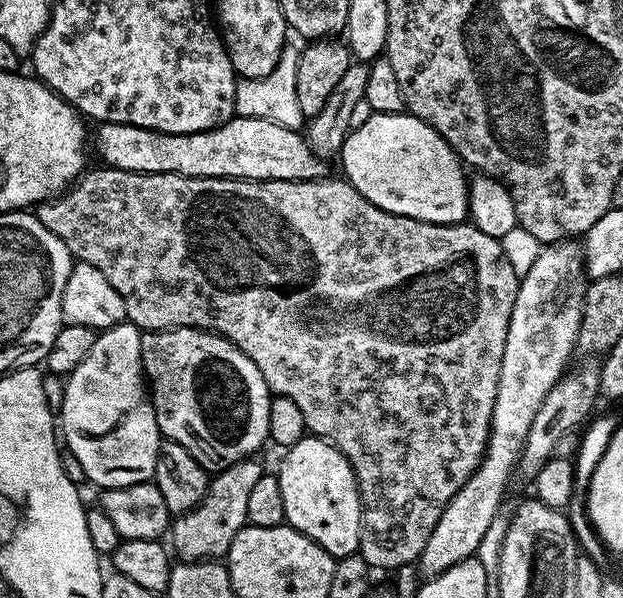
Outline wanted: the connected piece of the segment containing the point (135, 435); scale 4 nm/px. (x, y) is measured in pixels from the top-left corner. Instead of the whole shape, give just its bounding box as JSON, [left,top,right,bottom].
[60,321,164,489]

